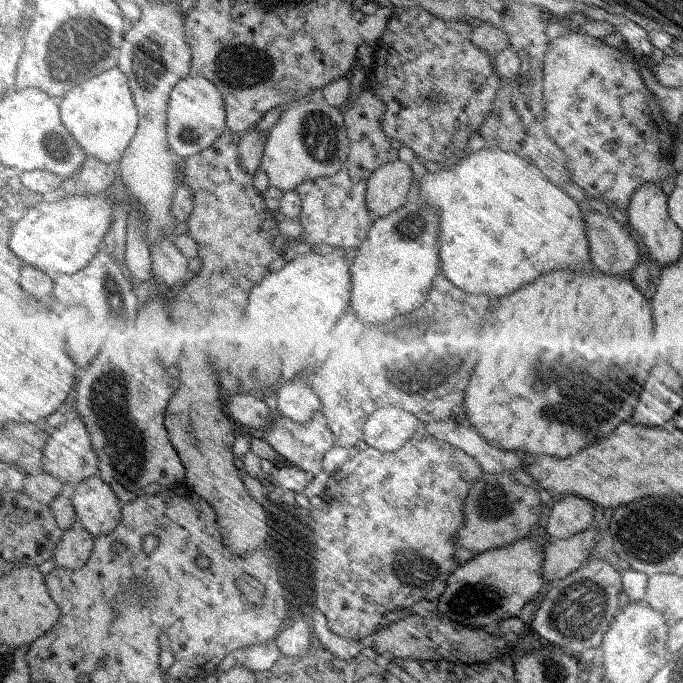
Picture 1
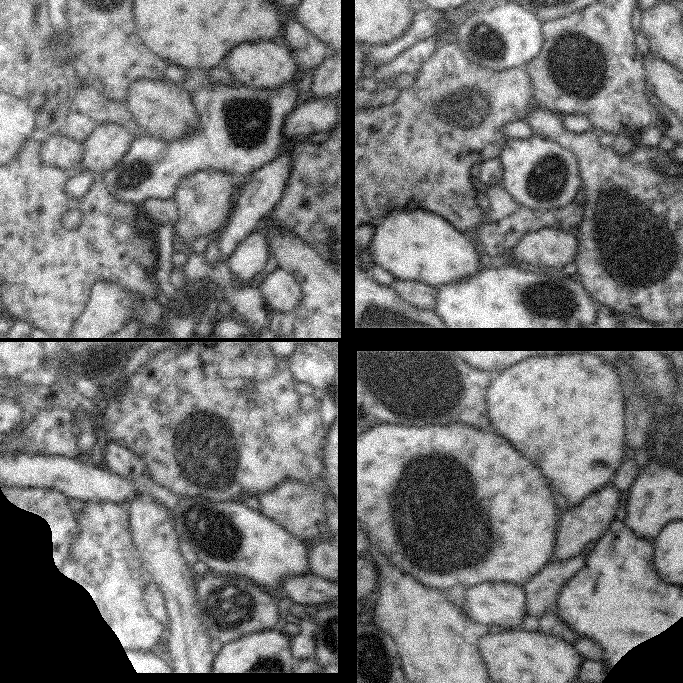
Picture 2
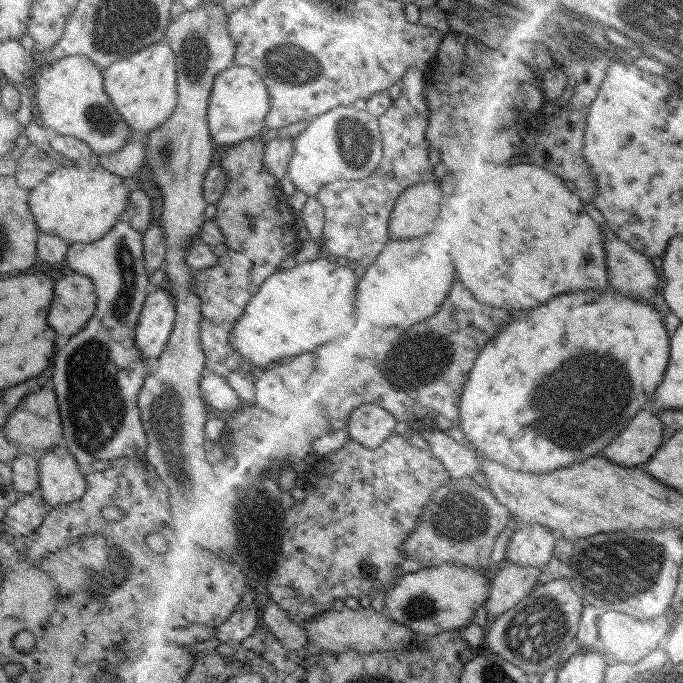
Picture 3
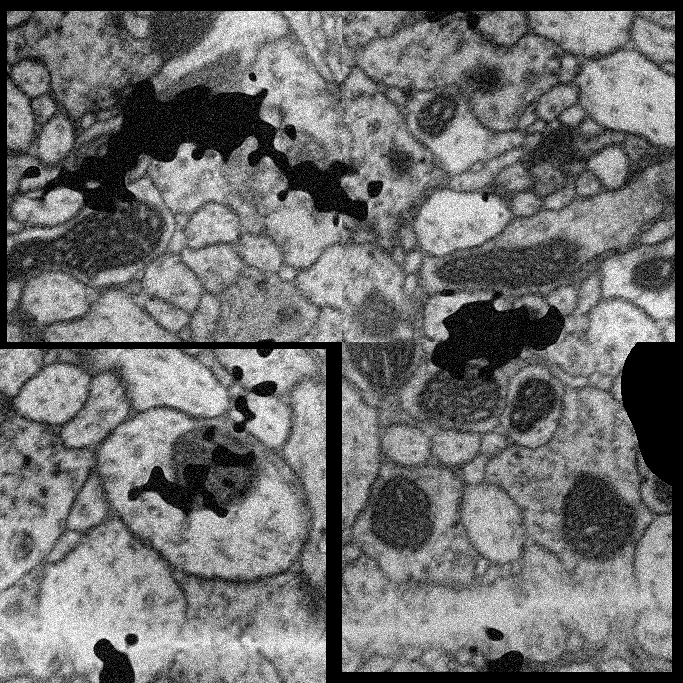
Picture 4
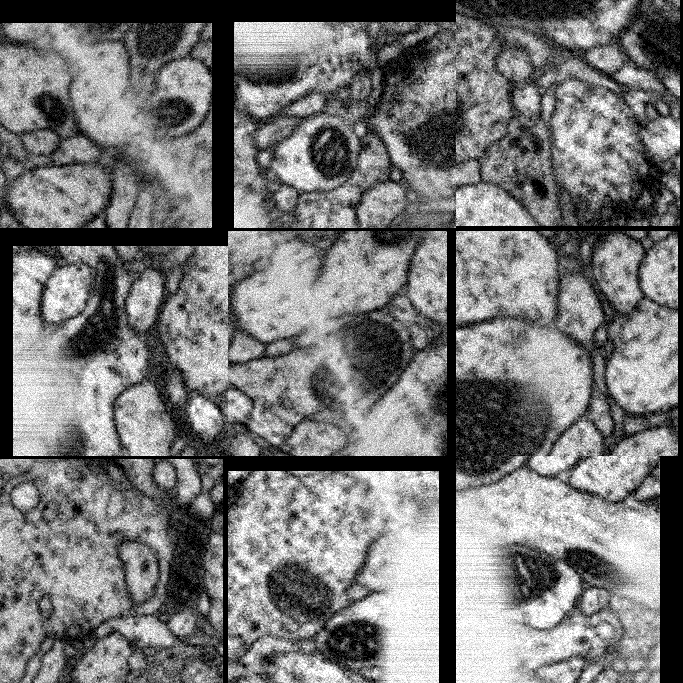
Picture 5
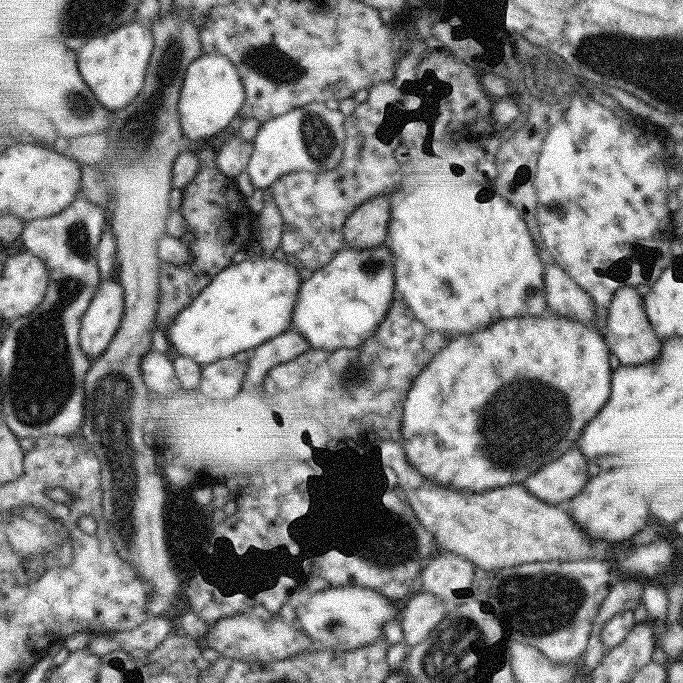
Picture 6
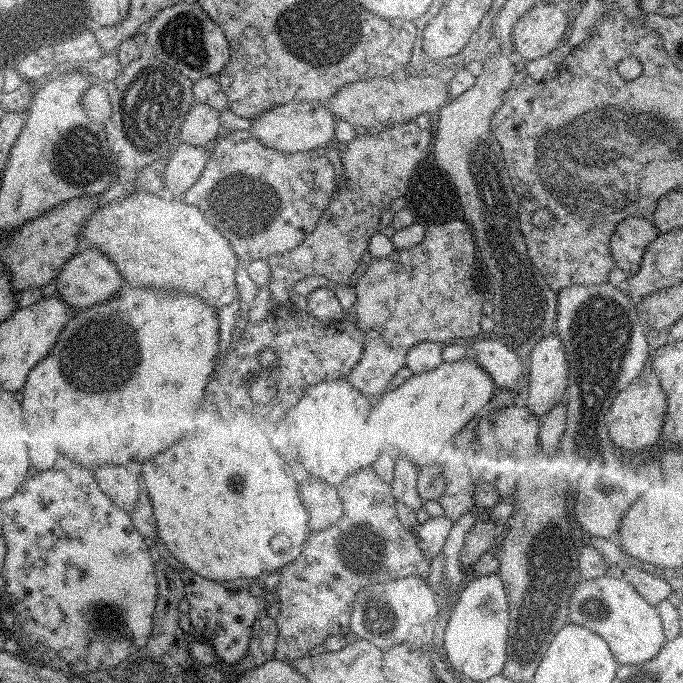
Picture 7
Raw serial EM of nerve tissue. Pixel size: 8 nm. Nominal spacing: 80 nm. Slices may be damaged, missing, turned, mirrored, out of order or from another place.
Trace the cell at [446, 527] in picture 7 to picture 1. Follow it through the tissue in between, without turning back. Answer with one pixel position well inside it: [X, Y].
[311, 142]

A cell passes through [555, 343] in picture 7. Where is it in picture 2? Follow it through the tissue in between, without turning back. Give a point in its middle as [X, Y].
[321, 116]

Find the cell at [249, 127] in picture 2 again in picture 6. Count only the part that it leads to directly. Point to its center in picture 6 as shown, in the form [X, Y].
[44, 368]

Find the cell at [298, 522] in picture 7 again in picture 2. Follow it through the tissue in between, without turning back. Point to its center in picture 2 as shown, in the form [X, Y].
[566, 414]

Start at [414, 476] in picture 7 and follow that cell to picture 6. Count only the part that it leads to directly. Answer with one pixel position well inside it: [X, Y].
[272, 224]

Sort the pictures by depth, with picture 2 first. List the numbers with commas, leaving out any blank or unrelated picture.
2, 5, 1, 3, 6, 4, 7

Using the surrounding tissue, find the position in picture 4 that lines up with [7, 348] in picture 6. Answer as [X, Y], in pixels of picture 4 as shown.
[109, 275]

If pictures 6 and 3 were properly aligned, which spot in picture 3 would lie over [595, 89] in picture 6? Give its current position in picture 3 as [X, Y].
[633, 53]

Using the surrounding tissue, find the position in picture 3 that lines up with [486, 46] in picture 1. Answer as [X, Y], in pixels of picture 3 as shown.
[540, 65]

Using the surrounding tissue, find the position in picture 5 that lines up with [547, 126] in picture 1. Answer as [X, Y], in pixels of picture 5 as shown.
[542, 163]

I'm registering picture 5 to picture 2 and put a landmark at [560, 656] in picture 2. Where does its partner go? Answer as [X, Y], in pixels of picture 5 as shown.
[664, 434]

